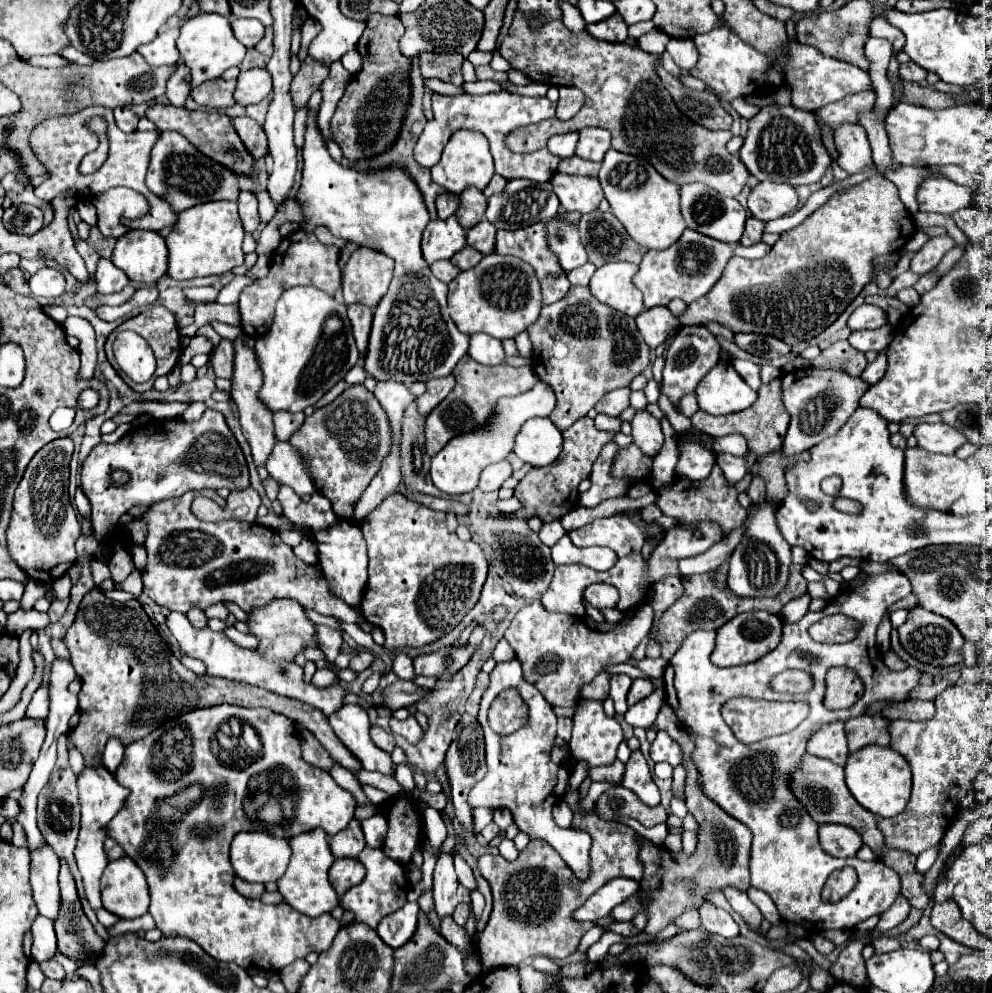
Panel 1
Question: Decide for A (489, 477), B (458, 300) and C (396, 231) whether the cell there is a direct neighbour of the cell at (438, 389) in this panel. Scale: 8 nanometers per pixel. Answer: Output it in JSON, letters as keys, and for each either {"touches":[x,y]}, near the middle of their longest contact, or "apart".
{"A":"apart","B":"apart","C":{"touches":[438,377]}}

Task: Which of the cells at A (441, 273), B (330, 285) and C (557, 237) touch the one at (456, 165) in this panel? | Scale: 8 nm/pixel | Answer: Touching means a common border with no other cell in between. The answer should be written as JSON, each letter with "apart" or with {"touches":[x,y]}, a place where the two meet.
{"A":"apart","B":"apart","C":"apart"}

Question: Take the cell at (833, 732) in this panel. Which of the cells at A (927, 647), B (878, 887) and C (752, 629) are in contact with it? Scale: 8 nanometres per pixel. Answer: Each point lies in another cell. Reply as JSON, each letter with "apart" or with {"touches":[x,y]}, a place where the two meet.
{"A":"apart","B":{"touches":[817,730]},"C":"apart"}

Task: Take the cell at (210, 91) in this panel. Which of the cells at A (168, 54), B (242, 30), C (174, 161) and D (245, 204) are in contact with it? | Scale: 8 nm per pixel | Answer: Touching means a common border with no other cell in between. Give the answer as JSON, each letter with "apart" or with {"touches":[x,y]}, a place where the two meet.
{"A":"apart","B":"apart","C":"apart","D":"apart"}

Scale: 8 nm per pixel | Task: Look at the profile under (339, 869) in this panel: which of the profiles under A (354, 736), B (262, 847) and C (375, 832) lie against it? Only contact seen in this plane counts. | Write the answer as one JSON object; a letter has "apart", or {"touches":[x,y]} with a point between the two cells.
{"A":"apart","B":"apart","C":"apart"}

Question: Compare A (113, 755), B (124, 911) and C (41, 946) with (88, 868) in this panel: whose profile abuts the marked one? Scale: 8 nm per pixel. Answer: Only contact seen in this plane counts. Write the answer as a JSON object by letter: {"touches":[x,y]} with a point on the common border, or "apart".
{"A":{"touches":[107,769]},"B":{"touches":[99,884]},"C":"apart"}

